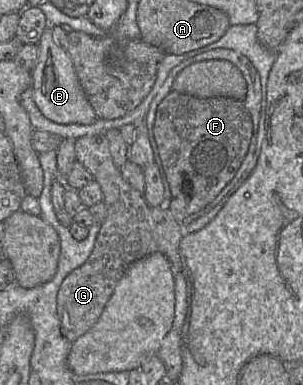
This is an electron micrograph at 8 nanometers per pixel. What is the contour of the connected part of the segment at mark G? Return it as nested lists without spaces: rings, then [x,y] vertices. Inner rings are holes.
[[[105,133],[74,140],[76,161],[93,175],[101,186],[106,205],[106,218],[88,259],[63,280],[56,297],[56,309],[62,335],[73,342],[87,332],[99,319],[115,286],[128,266],[153,252],[158,246],[152,235],[151,207],[143,193],[132,188],[114,164]]]

